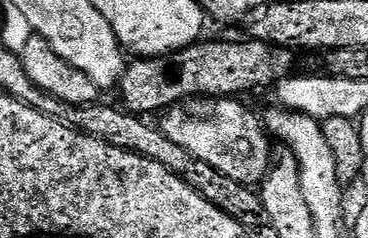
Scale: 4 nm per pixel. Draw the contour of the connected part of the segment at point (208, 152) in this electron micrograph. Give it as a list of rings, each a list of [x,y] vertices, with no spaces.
[[[195,98],[175,104],[162,113],[161,129],[170,142],[183,146],[215,167],[221,175],[251,186],[255,184],[259,168],[266,169],[272,163],[271,148],[267,145],[269,136],[261,127],[260,117],[258,120],[245,105],[239,103],[243,102],[235,98]]]

